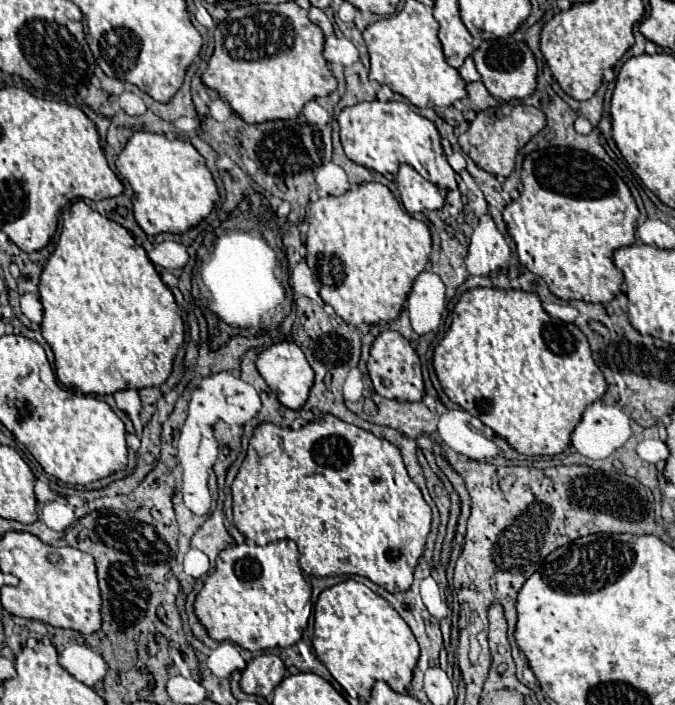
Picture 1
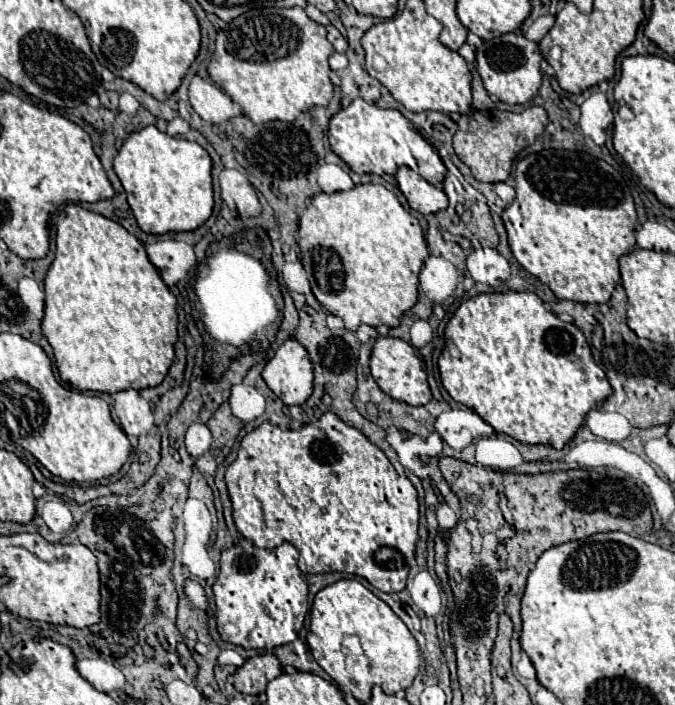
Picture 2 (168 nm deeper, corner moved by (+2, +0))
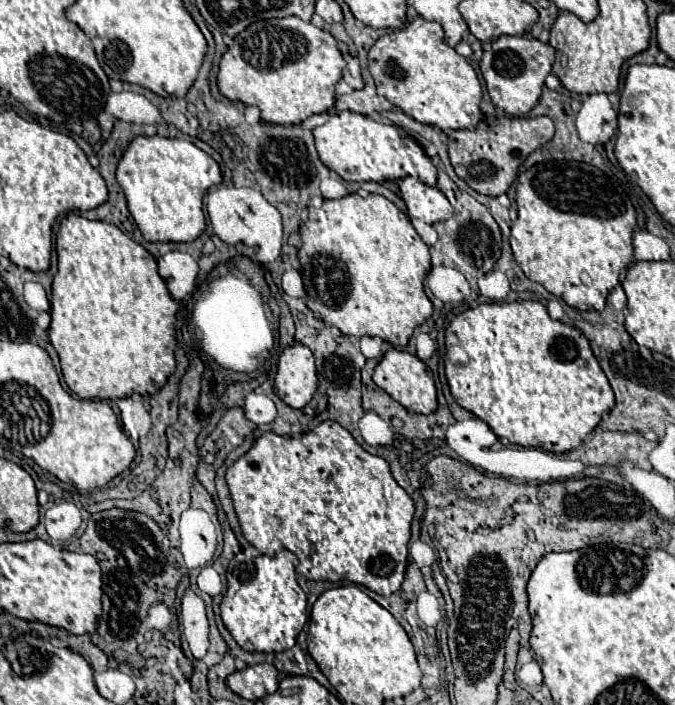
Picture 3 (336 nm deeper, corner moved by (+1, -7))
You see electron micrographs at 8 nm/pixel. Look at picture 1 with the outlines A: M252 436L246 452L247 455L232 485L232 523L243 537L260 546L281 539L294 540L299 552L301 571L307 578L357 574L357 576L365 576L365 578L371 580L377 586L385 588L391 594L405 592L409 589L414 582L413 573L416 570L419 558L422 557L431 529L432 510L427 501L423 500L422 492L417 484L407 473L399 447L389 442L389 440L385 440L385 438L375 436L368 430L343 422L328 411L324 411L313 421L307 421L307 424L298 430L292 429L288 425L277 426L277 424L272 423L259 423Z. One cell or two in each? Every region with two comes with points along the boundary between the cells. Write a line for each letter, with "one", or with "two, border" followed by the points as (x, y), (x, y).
A: one

